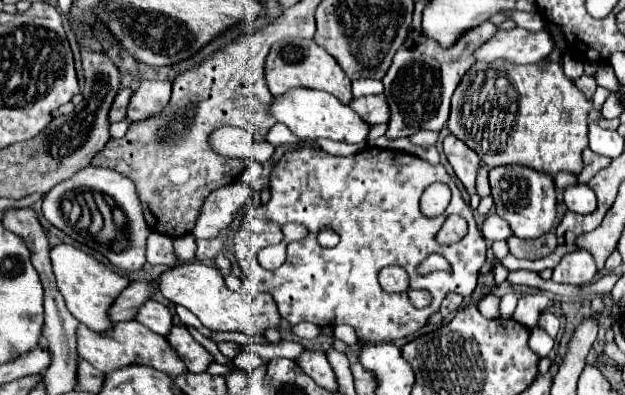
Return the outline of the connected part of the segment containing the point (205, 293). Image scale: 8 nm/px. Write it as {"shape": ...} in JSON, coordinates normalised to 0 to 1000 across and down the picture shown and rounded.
{"shape":[[[318,661],[290,666],[283,676],[261,686],[251,706],[251,727],[264,757],[270,757],[280,772],[299,777],[338,838],[389,838],[398,853],[414,853],[427,828],[446,828],[450,813],[440,767],[434,767],[434,787],[408,787],[405,777],[395,777],[382,742],[360,727],[357,696],[347,676]]]}

